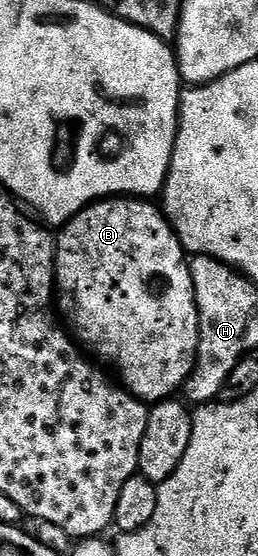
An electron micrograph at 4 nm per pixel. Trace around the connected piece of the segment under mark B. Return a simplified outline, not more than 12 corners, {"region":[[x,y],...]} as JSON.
{"region":[[142,197],[57,232],[56,307],[147,405],[198,360],[188,252]]}

